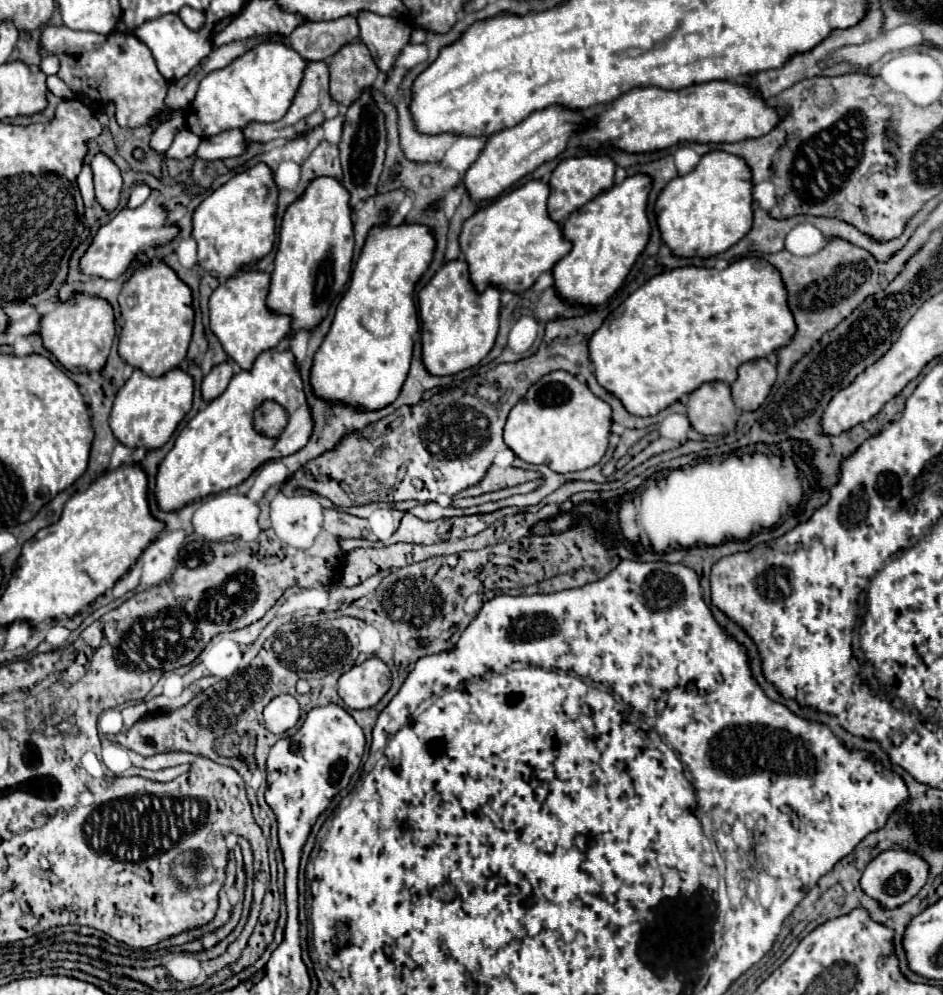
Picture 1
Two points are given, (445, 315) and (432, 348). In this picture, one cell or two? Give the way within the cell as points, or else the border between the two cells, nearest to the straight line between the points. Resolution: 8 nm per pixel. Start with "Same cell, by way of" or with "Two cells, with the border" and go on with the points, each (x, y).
Same cell, by way of (442, 333)

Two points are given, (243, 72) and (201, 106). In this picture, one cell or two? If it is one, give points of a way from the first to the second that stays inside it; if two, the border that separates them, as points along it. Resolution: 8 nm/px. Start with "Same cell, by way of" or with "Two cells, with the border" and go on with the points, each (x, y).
Same cell, by way of (239, 73), (235, 87), (219, 90)

